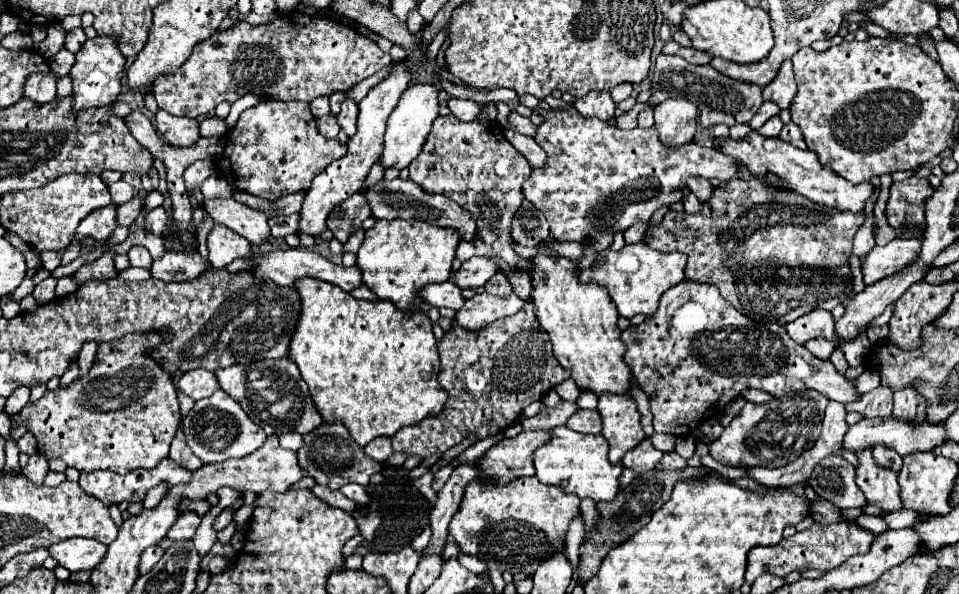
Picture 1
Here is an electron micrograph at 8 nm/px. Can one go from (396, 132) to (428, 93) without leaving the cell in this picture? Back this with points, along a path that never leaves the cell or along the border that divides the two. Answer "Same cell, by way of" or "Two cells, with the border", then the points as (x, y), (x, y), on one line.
Same cell, by way of (418, 110)

